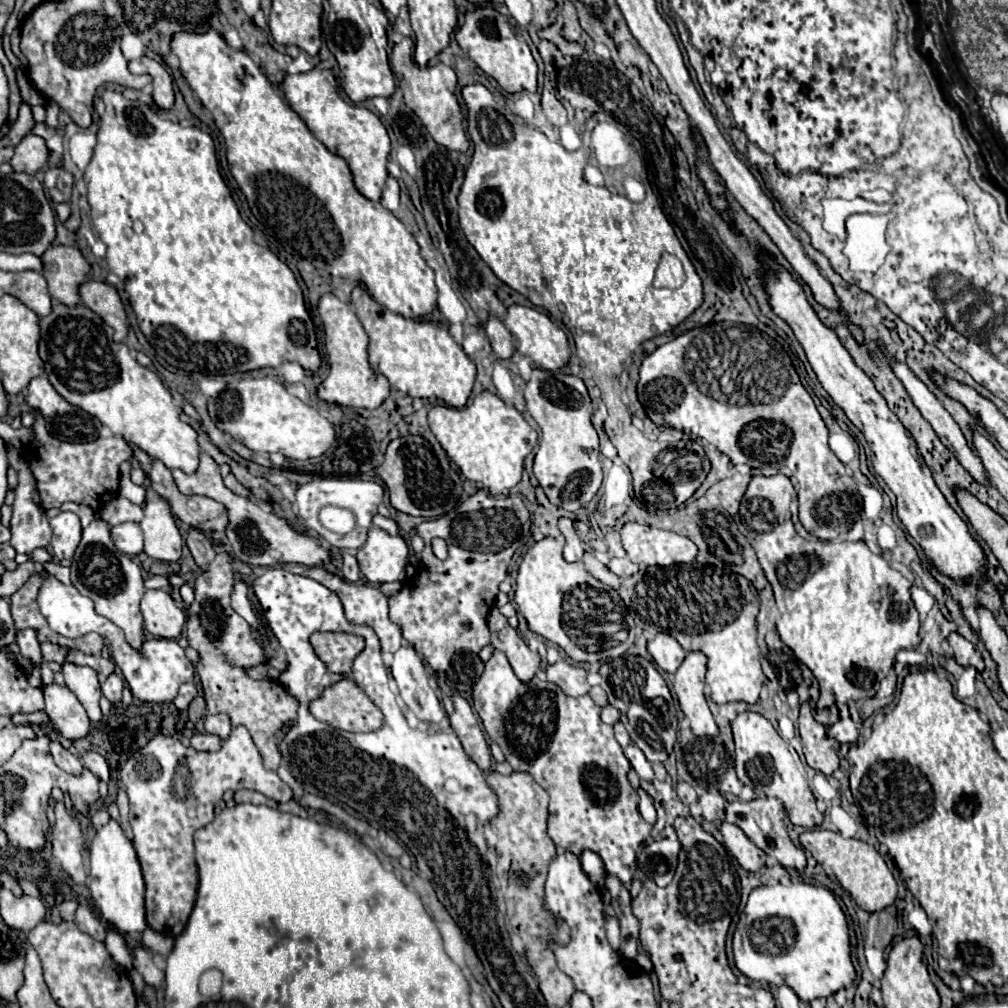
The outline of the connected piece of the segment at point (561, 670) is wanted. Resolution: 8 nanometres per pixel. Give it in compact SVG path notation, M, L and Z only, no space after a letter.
M560 659L554 665L548 665L546 677L548 677L548 681L556 683L566 695L572 695L572 697L586 695L590 689L590 685L586 681L586 671L582 667L570 665L564 659Z

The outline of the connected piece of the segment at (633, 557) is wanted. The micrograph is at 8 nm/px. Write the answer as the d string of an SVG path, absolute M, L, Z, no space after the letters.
M632 521L622 527L622 543L624 543L624 549L630 557L630 561L642 569L654 565L670 567L670 565L679 565L680 563L690 564L694 563L698 555L698 547L688 537L682 537L678 533L672 533L672 531L662 531L662 529L654 529L648 525L632 523Z

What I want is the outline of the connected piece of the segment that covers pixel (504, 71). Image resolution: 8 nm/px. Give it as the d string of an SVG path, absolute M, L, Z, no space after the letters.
M478 7L474 11L466 13L466 21L456 33L456 41L460 49L490 77L498 81L498 85L506 93L518 93L518 91L530 91L536 93L538 67L530 47L526 41L512 31L506 17L502 17L492 7Z

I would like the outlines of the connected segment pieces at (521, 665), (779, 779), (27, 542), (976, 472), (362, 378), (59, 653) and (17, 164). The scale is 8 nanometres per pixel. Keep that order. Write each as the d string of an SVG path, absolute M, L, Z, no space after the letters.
M492 607L488 615L488 627L492 633L492 645L506 653L516 677L528 683L540 671L540 655L532 653L516 629L510 627L508 619Z
M740 713L732 721L732 733L736 743L736 775L744 785L752 785L752 777L756 783L764 785L764 793L768 797L776 797L784 803L788 817L794 825L800 827L818 827L822 823L822 813L816 809L816 799L808 787L806 771L802 761L794 749L788 747L786 741L776 733L772 723L760 713Z
M18 449L8 451L10 465L18 471L18 487L14 499L14 513L10 521L12 539L10 545L16 553L32 553L36 547L46 547L52 537L52 529L48 525L46 513L34 497L36 481Z
M894 363L892 365L892 369L894 369L894 373L896 373L896 377L904 383L904 387L906 387L906 391L910 393L910 397L912 397L912 401L914 401L914 405L920 409L920 413L922 413L922 417L932 425L932 429L936 431L936 435L940 437L940 441L956 455L956 459L962 463L962 467L978 481L978 483L988 483L988 487L992 485L992 481L988 479L988 475L984 475L984 465L980 463L980 459L976 459L976 453L974 453L974 449L970 449L970 445L966 443L966 439L964 439L964 435L962 435L962 431L960 431L960 427L958 427L958 423L954 421L954 417L942 407L942 403L934 397L934 393L930 393L928 391L928 387L906 367L906 363Z
M332 293L322 295L318 311L324 321L326 349L330 363L330 375L320 385L318 397L342 407L362 407L362 409L380 407L390 395L390 383L388 379L384 379L384 375L376 375L368 363L368 335L360 325L356 313L348 307L348 303L342 303Z
M42 643L42 655L44 655L44 661L54 661L54 663L64 665L68 653L66 653L66 649L60 647L60 645L54 645L54 643Z
M28 133L16 147L14 147L14 157L10 165L14 171L22 171L28 175L34 175L36 171L42 169L42 165L48 161L48 149L42 137Z

